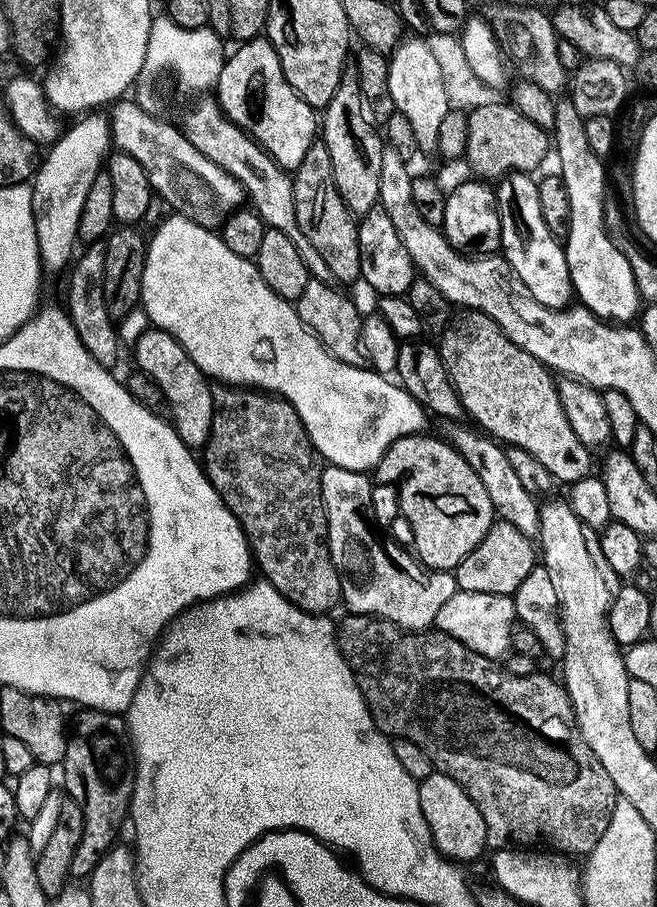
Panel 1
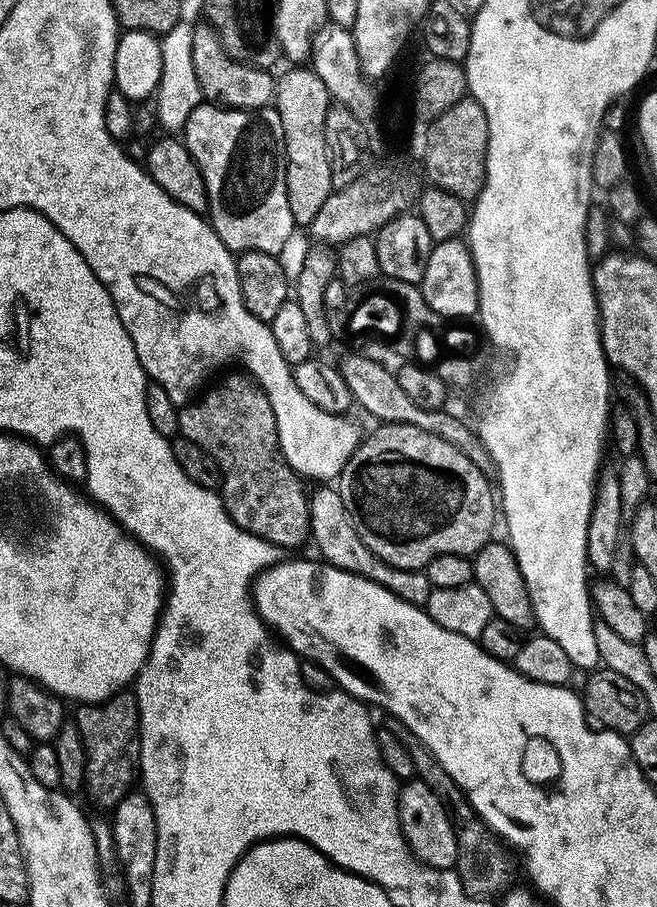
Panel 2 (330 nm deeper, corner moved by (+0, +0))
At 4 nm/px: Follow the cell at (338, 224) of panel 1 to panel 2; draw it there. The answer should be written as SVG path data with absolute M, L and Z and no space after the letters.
M296 66L283 77L279 77L276 86L274 107L282 114L282 130L286 130L286 150L288 151L288 169L286 186L290 198L290 214L294 214L297 229L308 230L313 220L322 211L322 206L334 193L334 170L330 170L330 146L326 146L326 114L334 103L332 95L326 90L326 82L308 66Z

